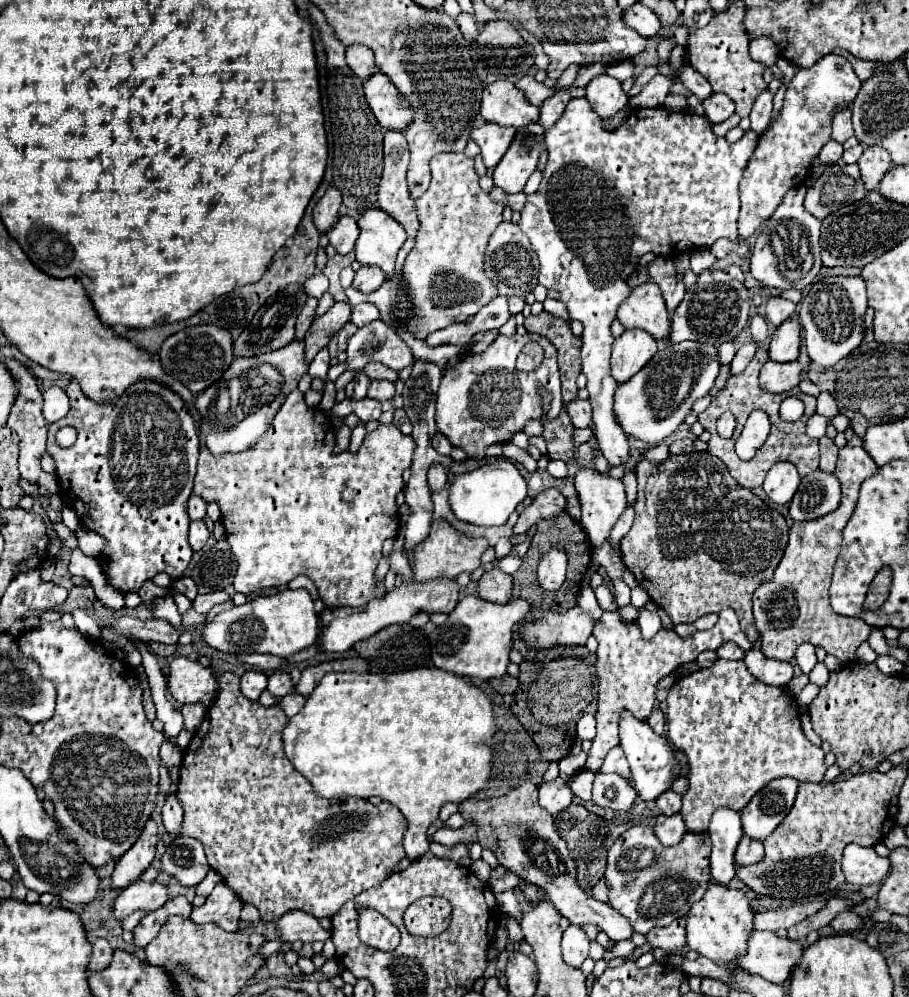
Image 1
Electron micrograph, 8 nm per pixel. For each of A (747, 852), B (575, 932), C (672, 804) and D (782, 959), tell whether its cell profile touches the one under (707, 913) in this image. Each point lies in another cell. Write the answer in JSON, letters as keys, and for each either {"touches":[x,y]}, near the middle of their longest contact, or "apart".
{"A":"apart","B":"apart","C":"apart","D":{"touches":[746,949]}}

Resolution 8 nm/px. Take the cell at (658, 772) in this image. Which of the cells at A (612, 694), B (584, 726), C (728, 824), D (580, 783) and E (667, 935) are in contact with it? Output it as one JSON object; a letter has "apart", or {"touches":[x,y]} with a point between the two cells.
{"A":{"touches":[620,721]},"B":"apart","C":"apart","D":"apart","E":"apart"}

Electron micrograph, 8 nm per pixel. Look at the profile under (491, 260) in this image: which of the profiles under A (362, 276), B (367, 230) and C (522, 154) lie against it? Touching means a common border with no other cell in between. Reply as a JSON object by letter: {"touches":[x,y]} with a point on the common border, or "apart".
{"A":"apart","B":"apart","C":"apart"}

